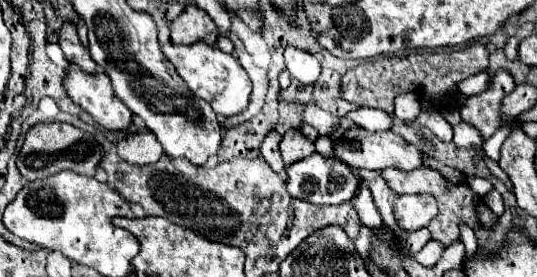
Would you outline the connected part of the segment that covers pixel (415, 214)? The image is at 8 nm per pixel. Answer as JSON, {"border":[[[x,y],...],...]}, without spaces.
{"border":[[[398,196],[394,200],[394,216],[402,230],[414,232],[424,228],[438,212],[432,196]]]}

